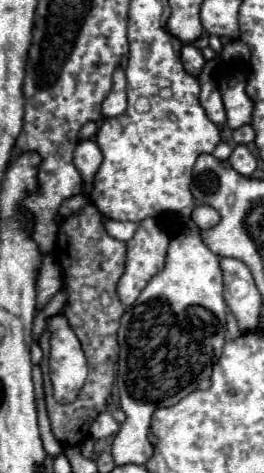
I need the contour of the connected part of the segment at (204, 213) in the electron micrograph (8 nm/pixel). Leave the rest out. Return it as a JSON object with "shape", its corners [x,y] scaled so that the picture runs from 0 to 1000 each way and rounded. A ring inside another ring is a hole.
{"shape":[[[750,436],[727,444],[727,465],[758,486],[788,486],[833,469],[833,452],[803,436]]]}

